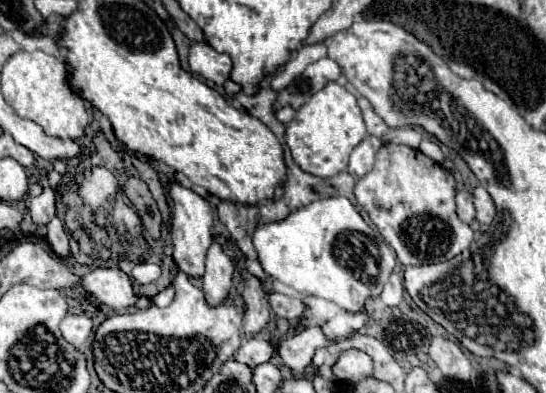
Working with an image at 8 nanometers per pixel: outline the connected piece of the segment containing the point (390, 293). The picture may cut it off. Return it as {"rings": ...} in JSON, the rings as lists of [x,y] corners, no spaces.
{"rings":[[[393,273],[391,279],[387,281],[383,293],[381,293],[381,299],[383,299],[389,307],[395,307],[395,305],[403,299],[403,293],[405,293],[403,275],[401,275],[401,273]]]}

